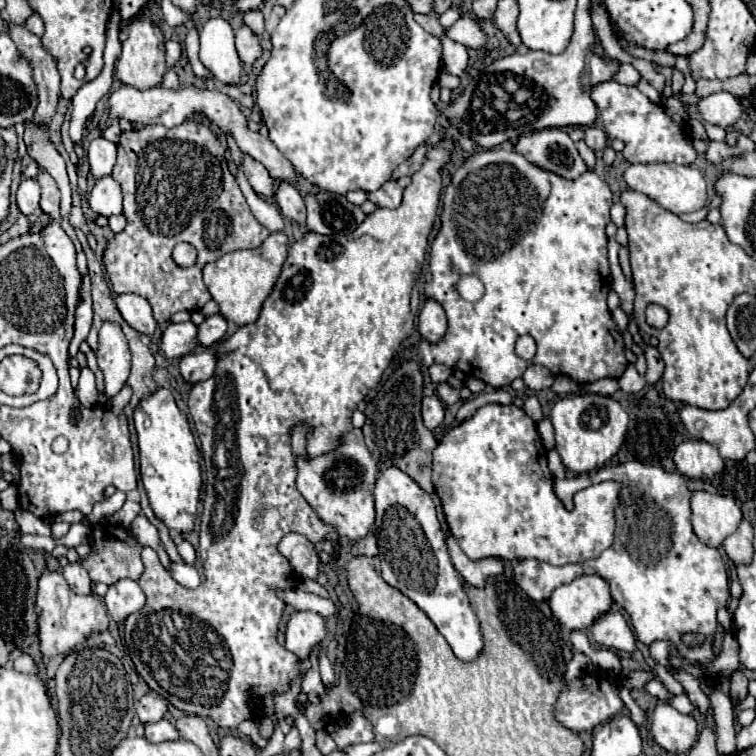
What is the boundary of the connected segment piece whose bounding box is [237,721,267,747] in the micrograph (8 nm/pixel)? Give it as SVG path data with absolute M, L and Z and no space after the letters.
M243 721L239 727L239 733L241 735L245 735L245 737L249 737L253 743L257 743L259 747L265 747L267 745L267 741L259 735L259 731L257 731L257 727L255 727L255 723L253 721Z

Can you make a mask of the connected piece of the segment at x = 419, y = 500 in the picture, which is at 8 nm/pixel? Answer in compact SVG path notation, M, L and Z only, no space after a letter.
M389 467L381 473L373 495L383 579L413 599L417 607L427 613L427 617L435 623L459 659L473 661L477 655L481 655L483 649L479 621L473 613L467 593L463 591L463 577L455 571L447 553L431 495L425 493L407 473L397 467Z

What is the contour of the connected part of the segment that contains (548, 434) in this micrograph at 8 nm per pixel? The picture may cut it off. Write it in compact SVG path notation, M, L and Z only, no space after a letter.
M543 419L543 421L539 423L537 431L539 431L541 439L545 441L543 445L545 445L547 449L553 449L553 447L555 447L555 441L553 441L553 425L551 425L551 421L549 421L549 419Z

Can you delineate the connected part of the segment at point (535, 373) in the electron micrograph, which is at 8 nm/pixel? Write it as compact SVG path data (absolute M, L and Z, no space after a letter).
M531 363L527 369L525 369L525 373L523 373L523 377L521 377L523 381L525 381L525 385L529 387L529 389L533 389L533 391L539 391L539 389L547 389L547 387L551 387L551 383L553 383L553 373L549 371L549 369L545 369L543 365L535 365L535 363Z

